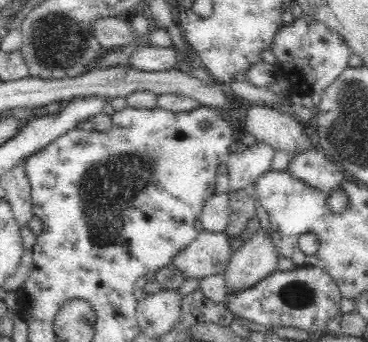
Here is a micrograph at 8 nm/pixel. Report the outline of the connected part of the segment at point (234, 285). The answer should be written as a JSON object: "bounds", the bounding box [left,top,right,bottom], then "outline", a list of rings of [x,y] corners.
{"bounds":[224,231,280,292],"outline":[[[256,231],[244,245],[233,250],[224,279],[228,292],[246,290],[278,270],[280,254],[269,232]]]}

